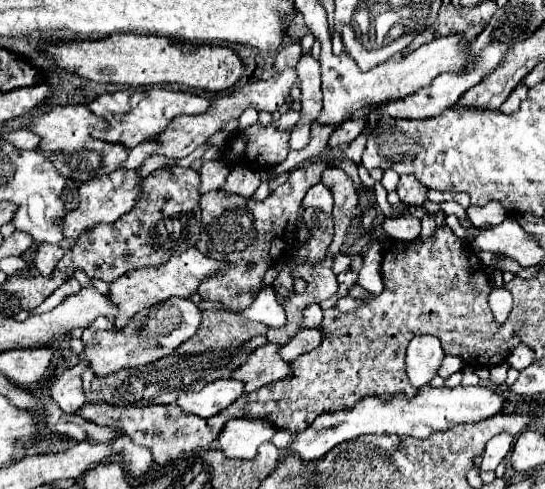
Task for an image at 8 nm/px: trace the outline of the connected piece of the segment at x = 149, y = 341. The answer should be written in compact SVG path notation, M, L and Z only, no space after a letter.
M170 297L156 307L140 311L126 327L114 329L114 323L106 317L98 317L90 327L82 333L84 343L84 359L90 363L90 369L96 377L106 377L110 373L122 369L134 369L148 363L154 363L166 355L170 355L178 345L194 337L202 321L202 313L190 299Z

